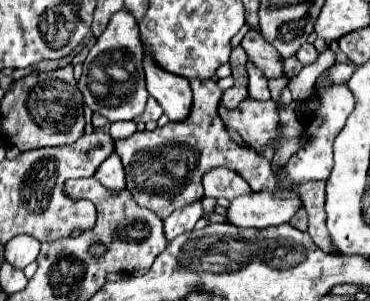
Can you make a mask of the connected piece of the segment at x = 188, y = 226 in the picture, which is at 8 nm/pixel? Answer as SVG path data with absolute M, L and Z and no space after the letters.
M195 202L195 204L191 204L189 208L183 208L183 210L175 210L169 218L163 220L167 242L171 242L173 238L177 238L179 234L185 234L185 232L193 230L195 222L197 222L201 216L203 216L201 202Z

